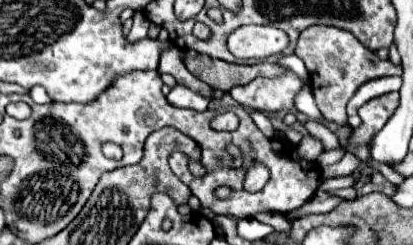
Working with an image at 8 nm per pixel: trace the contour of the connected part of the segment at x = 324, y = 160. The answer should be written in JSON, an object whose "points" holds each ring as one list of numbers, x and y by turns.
{"points":[[342,146,339,147,338,149,330,151,324,150,320,154,317,163,321,168,335,164,343,158,346,152,347,152,347,147,342,147]]}

